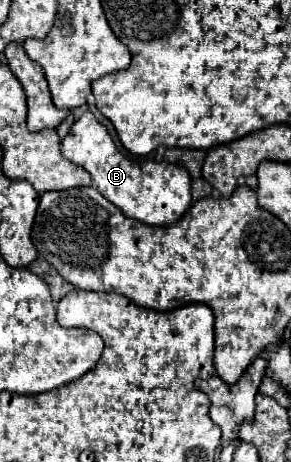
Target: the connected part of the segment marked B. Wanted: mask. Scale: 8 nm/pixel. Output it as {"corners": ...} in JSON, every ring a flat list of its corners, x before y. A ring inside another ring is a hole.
{"corners":[[83,111,73,123,67,137,61,141,61,153,69,161,83,165,93,177,95,189,131,219,139,219,147,225,167,225,181,219,191,207,191,177,187,169,167,161,145,161,145,165,131,161,115,147,107,129,91,111]]}

